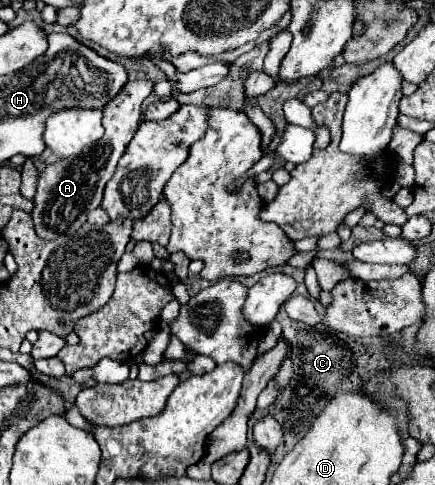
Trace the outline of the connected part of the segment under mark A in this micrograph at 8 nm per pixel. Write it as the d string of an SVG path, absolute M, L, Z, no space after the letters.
M152 80L128 82L122 88L122 92L114 100L110 100L104 108L102 124L106 132L102 140L88 152L82 152L82 156L78 158L64 158L46 166L46 170L38 178L38 192L34 196L34 210L32 210L34 226L40 238L52 240L60 234L74 234L86 222L86 214L100 206L104 186L112 178L118 158L122 156L126 144L134 136L142 116L140 110L142 102L152 94L152 90L154 90Z

